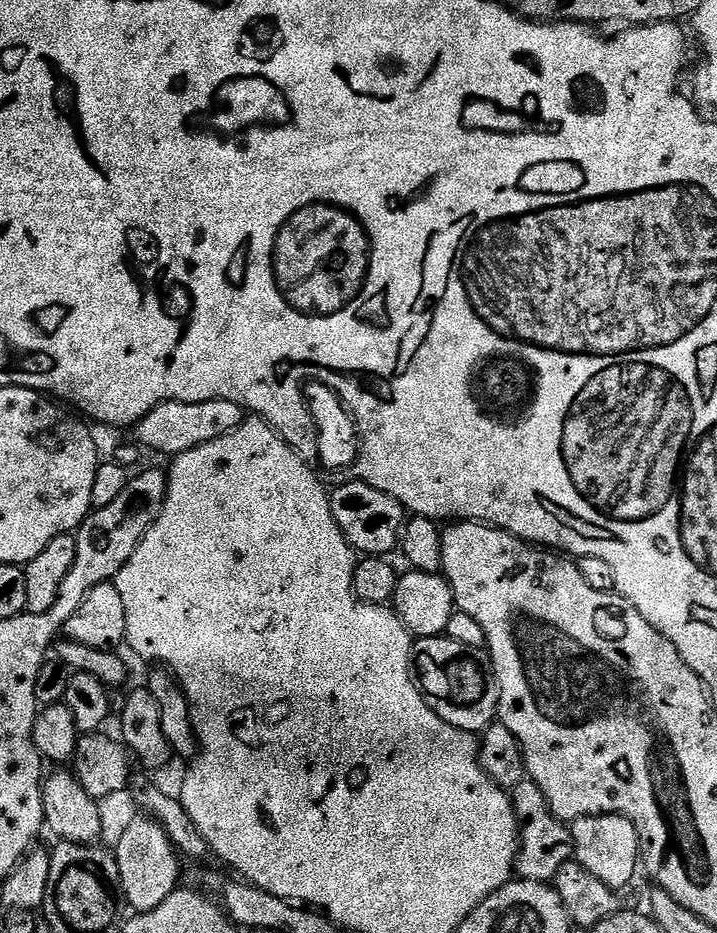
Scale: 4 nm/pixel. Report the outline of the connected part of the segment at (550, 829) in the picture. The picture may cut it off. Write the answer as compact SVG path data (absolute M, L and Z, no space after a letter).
M530 779L518 782L510 789L516 821L520 827L520 851L516 853L515 875L522 880L552 884L558 869L574 859L574 838L572 829L565 821L559 820L546 802L546 794Z

